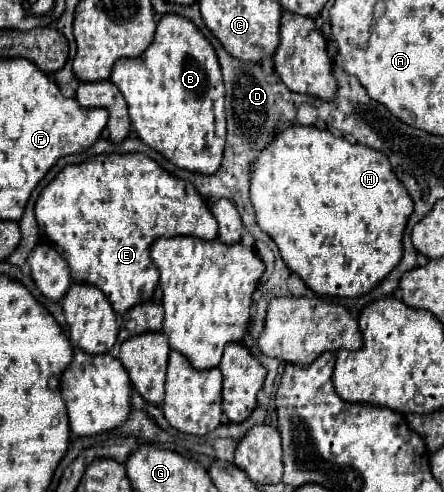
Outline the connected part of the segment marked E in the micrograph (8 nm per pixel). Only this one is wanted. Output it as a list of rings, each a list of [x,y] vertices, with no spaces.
[[[138,152],[96,156],[92,162],[66,166],[38,196],[34,214],[42,234],[68,262],[72,280],[96,284],[120,314],[148,302],[158,284],[150,260],[152,240],[164,232],[204,240],[218,234],[218,222],[196,188]]]

